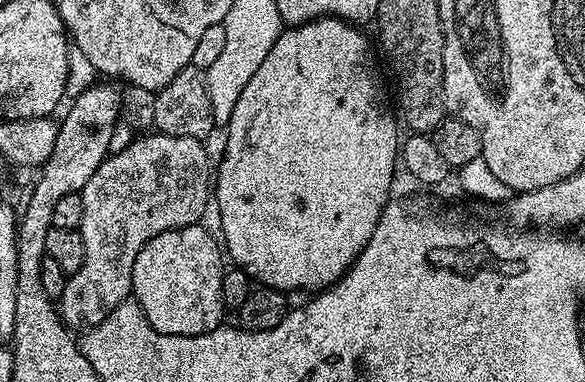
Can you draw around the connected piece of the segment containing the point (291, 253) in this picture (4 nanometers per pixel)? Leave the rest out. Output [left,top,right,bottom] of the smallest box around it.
[213,18,393,288]

